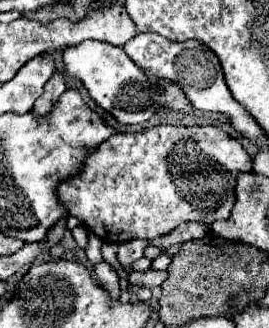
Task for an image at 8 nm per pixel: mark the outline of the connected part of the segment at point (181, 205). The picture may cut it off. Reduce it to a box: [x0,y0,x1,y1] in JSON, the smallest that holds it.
[59,125,251,243]

